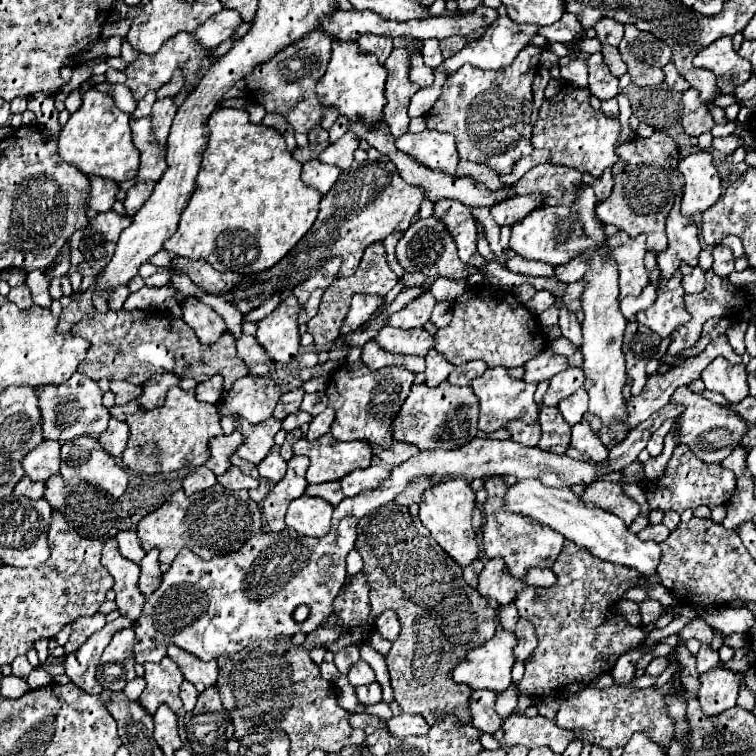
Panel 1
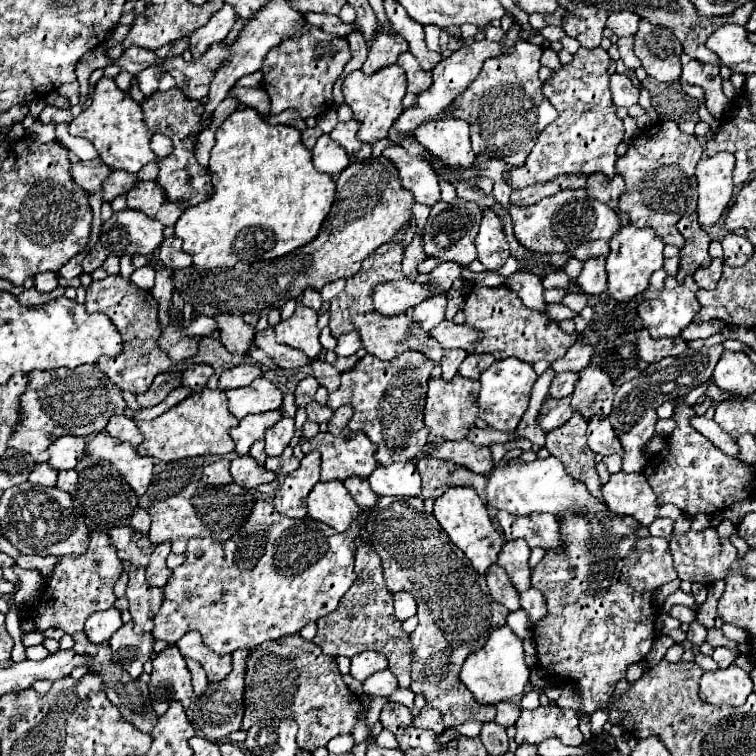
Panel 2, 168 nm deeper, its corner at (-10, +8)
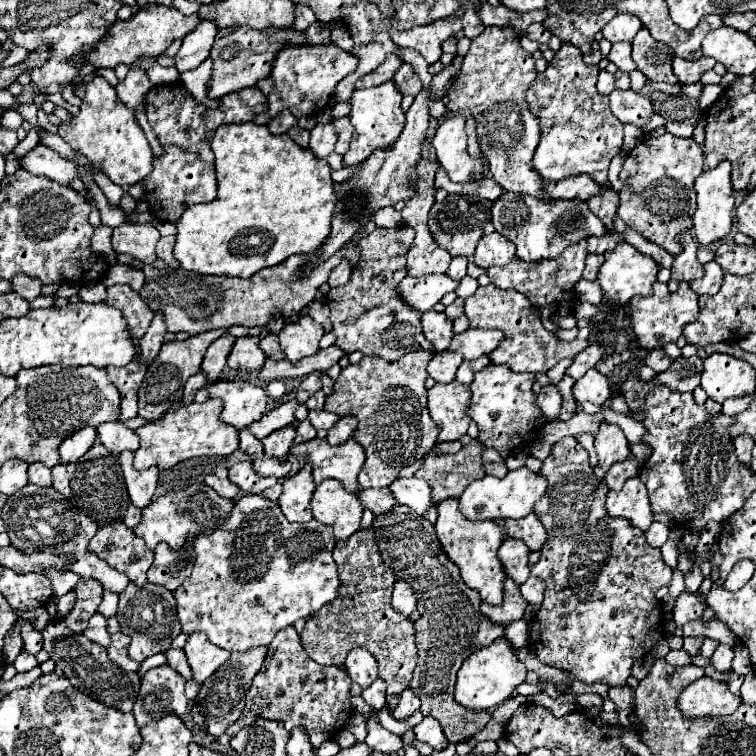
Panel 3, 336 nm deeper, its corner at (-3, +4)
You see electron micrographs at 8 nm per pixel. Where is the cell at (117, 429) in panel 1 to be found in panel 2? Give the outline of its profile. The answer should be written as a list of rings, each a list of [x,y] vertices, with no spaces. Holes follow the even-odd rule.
[[[113,416],[107,424],[107,434],[113,438],[119,438],[123,442],[129,442],[131,446],[139,446],[143,442],[143,436],[139,432],[139,428],[135,426],[133,420],[129,420],[127,416]]]

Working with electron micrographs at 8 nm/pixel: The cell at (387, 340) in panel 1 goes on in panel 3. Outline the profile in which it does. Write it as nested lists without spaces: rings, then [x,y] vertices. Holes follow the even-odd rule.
[[[468,328],[462,334],[454,334],[448,346],[448,352],[460,352],[466,360],[480,358],[482,354],[492,352],[496,344],[502,340],[502,332],[496,330],[472,330]]]

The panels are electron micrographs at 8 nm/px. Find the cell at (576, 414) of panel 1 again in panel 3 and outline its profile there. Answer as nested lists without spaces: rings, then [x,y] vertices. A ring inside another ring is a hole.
[[[588,370],[580,380],[576,380],[572,394],[578,404],[592,402],[596,406],[604,406],[610,396],[610,384],[606,376],[602,376],[598,370]]]

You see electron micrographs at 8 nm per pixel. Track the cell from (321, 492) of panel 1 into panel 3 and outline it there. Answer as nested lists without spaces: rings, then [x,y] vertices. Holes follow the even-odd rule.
[[[368,488],[358,492],[358,500],[362,508],[368,508],[374,514],[388,512],[396,502],[392,500],[392,494],[386,488]]]

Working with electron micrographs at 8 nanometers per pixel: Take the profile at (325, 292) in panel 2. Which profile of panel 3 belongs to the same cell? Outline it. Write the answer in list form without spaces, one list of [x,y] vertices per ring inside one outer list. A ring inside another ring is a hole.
[[[338,264],[334,270],[332,270],[332,274],[330,274],[330,278],[328,278],[328,286],[330,288],[340,288],[340,286],[344,286],[346,282],[350,280],[350,268],[348,268],[348,264]]]

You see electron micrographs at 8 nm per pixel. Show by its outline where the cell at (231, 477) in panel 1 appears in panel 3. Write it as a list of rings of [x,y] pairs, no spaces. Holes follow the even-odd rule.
[[[238,462],[238,464],[230,466],[228,478],[246,494],[262,494],[266,488],[270,488],[278,482],[278,478],[258,476],[252,468],[252,462]]]

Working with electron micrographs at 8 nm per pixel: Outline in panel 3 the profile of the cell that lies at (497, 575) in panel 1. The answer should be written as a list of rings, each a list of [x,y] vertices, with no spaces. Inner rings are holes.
[[[506,538],[498,550],[498,558],[504,566],[504,572],[516,582],[522,584],[530,576],[530,566],[528,566],[528,546],[522,540],[516,538]]]

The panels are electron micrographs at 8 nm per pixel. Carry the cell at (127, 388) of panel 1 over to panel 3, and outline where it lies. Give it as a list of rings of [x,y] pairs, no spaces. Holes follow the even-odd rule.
[[[210,330],[210,332],[202,332],[202,334],[196,334],[196,336],[190,336],[184,342],[176,342],[176,340],[164,342],[160,352],[158,352],[158,356],[156,356],[156,360],[148,366],[148,372],[146,372],[146,376],[142,380],[142,386],[138,390],[138,416],[146,418],[146,420],[164,416],[168,412],[168,408],[182,398],[182,390],[184,390],[186,380],[200,370],[200,364],[202,364],[206,348],[218,336],[222,336],[224,332],[226,330]]]

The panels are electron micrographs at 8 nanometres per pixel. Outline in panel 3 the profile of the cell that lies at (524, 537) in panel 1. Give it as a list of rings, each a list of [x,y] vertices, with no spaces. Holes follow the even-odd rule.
[[[534,512],[520,520],[504,520],[504,532],[510,538],[520,538],[530,550],[540,550],[546,542],[546,528]]]

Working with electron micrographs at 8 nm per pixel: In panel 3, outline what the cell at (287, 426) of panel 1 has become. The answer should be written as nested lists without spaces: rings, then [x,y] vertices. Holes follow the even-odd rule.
[[[310,410],[310,414],[308,414],[308,420],[310,420],[310,424],[312,424],[316,430],[320,430],[320,428],[328,430],[328,428],[332,428],[338,418],[340,418],[340,416],[332,414],[332,412],[326,412],[326,410]]]

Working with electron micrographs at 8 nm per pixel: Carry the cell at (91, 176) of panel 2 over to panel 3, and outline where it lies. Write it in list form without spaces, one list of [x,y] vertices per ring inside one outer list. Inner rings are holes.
[[[42,144],[32,148],[22,158],[22,168],[26,168],[28,172],[32,172],[36,176],[48,176],[50,180],[54,180],[62,186],[70,186],[72,180],[80,178],[80,170],[74,160],[62,158],[58,152],[54,152],[48,146],[42,146]]]

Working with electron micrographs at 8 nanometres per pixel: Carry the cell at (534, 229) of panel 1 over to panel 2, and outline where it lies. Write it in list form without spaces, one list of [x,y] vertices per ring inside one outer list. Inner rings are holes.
[[[583,188],[561,190],[533,206],[509,206],[513,218],[513,232],[521,246],[533,252],[573,252],[579,244],[593,240],[611,240],[619,232],[621,222],[617,214],[603,202],[591,198]]]

